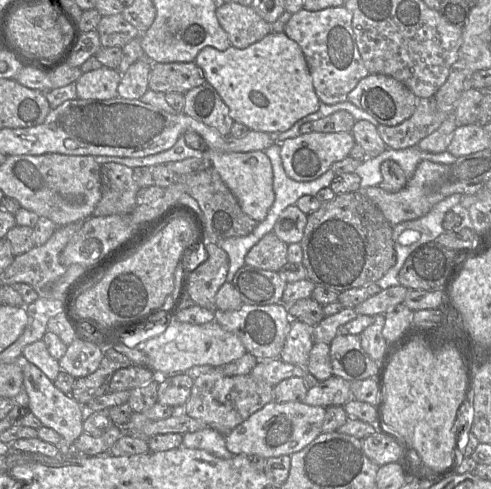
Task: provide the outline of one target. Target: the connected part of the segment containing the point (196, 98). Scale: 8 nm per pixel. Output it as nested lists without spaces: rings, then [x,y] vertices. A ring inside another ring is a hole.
[[[207,82],[184,94],[183,112],[206,125],[215,128],[222,136],[230,135],[234,120],[229,107],[218,92]]]

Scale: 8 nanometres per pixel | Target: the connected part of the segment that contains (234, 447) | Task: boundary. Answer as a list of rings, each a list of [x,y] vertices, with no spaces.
[[[271,401],[253,413],[225,436],[227,449],[233,455],[257,455],[264,459],[301,451],[322,433],[325,409],[303,402],[277,403]]]

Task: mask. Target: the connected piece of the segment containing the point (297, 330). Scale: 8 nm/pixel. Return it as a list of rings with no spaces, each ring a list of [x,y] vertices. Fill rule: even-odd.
[[[292,320],[280,359],[306,368],[313,345],[311,328],[299,320]]]

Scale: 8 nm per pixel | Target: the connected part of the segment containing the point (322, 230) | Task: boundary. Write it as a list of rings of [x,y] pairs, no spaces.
[[[358,191],[338,194],[332,200],[321,203],[316,212],[308,215],[304,235],[299,243],[303,251],[302,265],[307,271],[308,279],[338,293],[376,283],[396,263],[394,226],[374,202]]]

